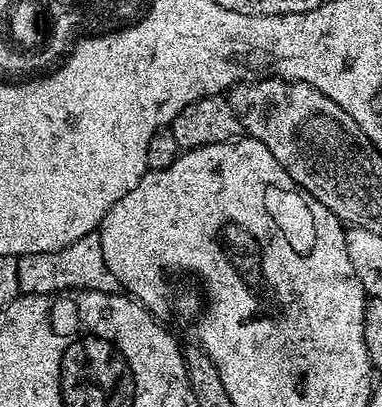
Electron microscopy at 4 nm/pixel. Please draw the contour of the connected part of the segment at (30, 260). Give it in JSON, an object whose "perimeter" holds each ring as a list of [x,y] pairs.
{"perimeter":[[[97,233],[85,235],[79,241],[51,253],[27,253],[16,256],[16,261],[19,288],[28,295],[49,295],[55,291],[70,289],[111,291],[118,286],[116,277],[103,261],[101,236]]]}

